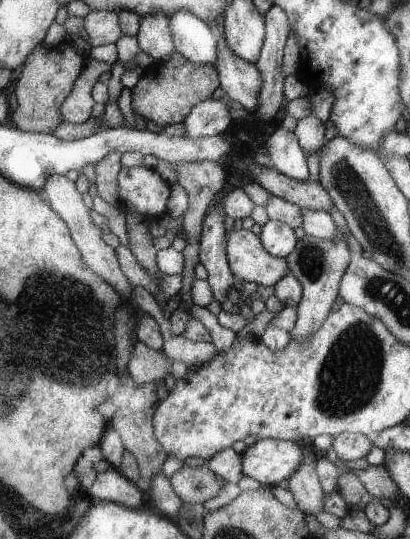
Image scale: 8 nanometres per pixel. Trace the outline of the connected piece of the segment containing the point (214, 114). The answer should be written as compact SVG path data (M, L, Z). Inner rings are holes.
M229 98L206 99L199 102L188 113L182 124L186 136L191 139L223 135L233 118L228 106Z

